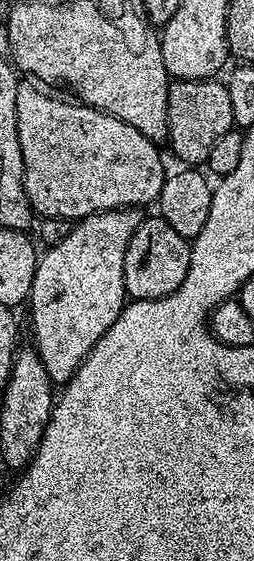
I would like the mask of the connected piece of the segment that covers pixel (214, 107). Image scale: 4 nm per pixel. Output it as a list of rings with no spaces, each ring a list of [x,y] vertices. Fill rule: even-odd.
[[[218,79],[176,80],[167,85],[169,102],[169,130],[166,143],[171,144],[171,152],[183,166],[203,166],[209,158],[209,150],[227,132],[236,127],[233,118],[233,102],[229,102],[229,90],[226,83]]]

